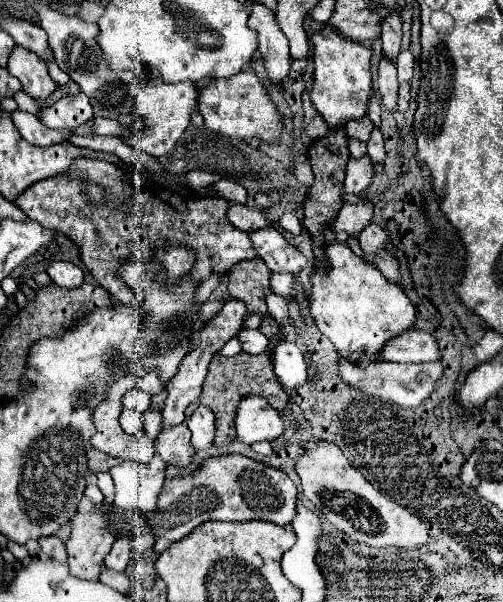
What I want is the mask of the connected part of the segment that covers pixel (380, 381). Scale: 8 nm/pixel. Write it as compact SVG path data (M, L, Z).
M339 356L339 378L351 388L363 390L375 398L383 398L383 402L395 402L399 406L415 408L419 406L435 388L435 382L441 378L443 368L441 362L423 362L423 364L395 364L395 362L371 362L369 366L359 366L351 360Z

